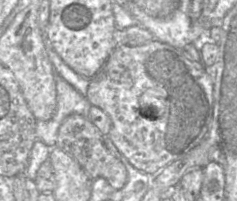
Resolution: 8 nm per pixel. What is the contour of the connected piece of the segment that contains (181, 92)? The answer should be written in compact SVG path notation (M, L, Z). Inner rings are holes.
M154 40L148 44L141 46L130 46L128 44L116 47L106 60L100 71L90 80L87 95L88 101L92 106L96 106L103 110L111 119L112 126L107 136L109 137L119 152L139 171L153 177L160 172L164 167L172 162L183 158L190 150L195 148L206 136L208 129L210 128L210 122L213 114L213 76L208 71L203 63L197 63L190 60L185 51L177 49L168 44ZM148 89L154 89L159 92L165 101L166 111L164 115L157 119L150 119L144 116L139 109L139 98Z

